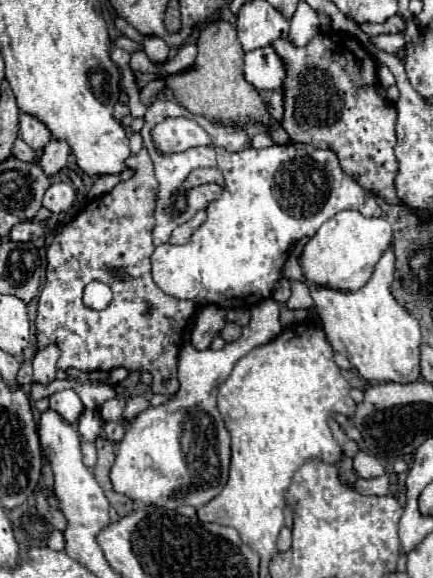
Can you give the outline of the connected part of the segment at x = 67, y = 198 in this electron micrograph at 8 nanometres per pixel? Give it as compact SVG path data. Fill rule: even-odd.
M53 182L49 186L49 190L45 192L45 198L43 198L43 206L53 212L53 214L61 214L65 210L71 208L75 200L75 188L67 182Z

